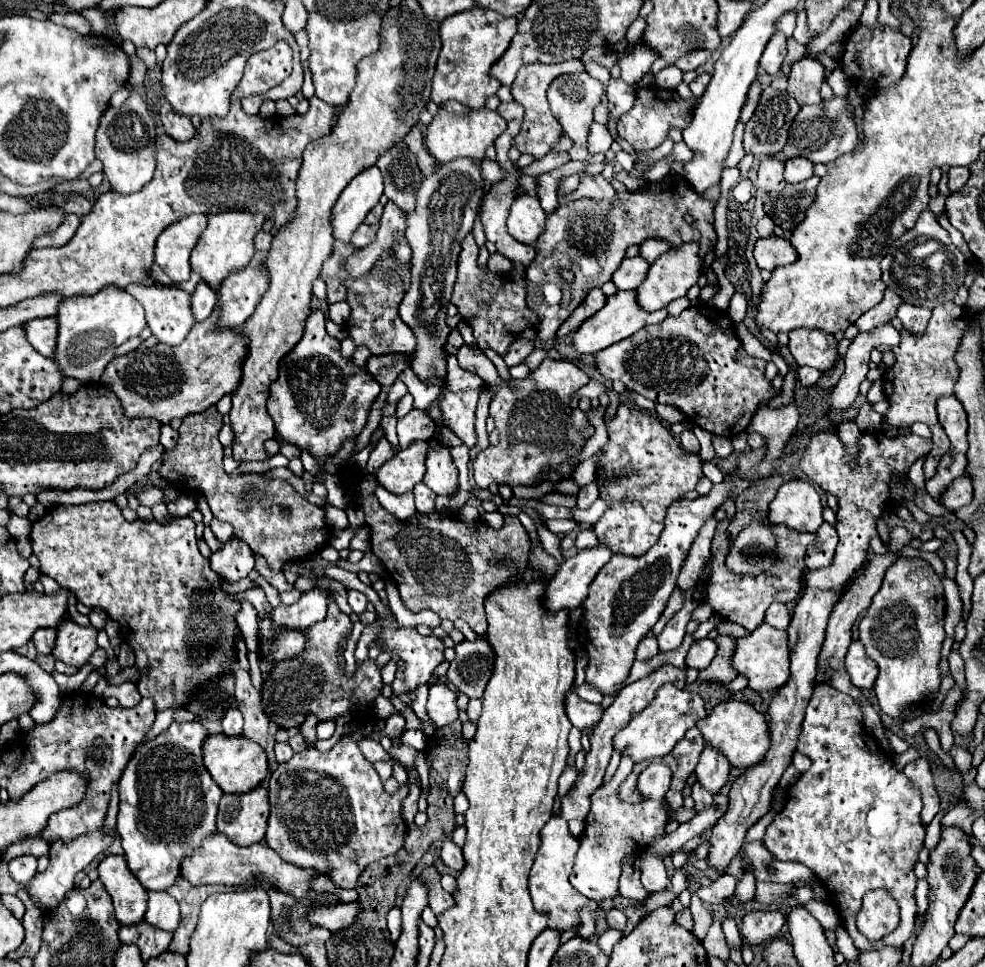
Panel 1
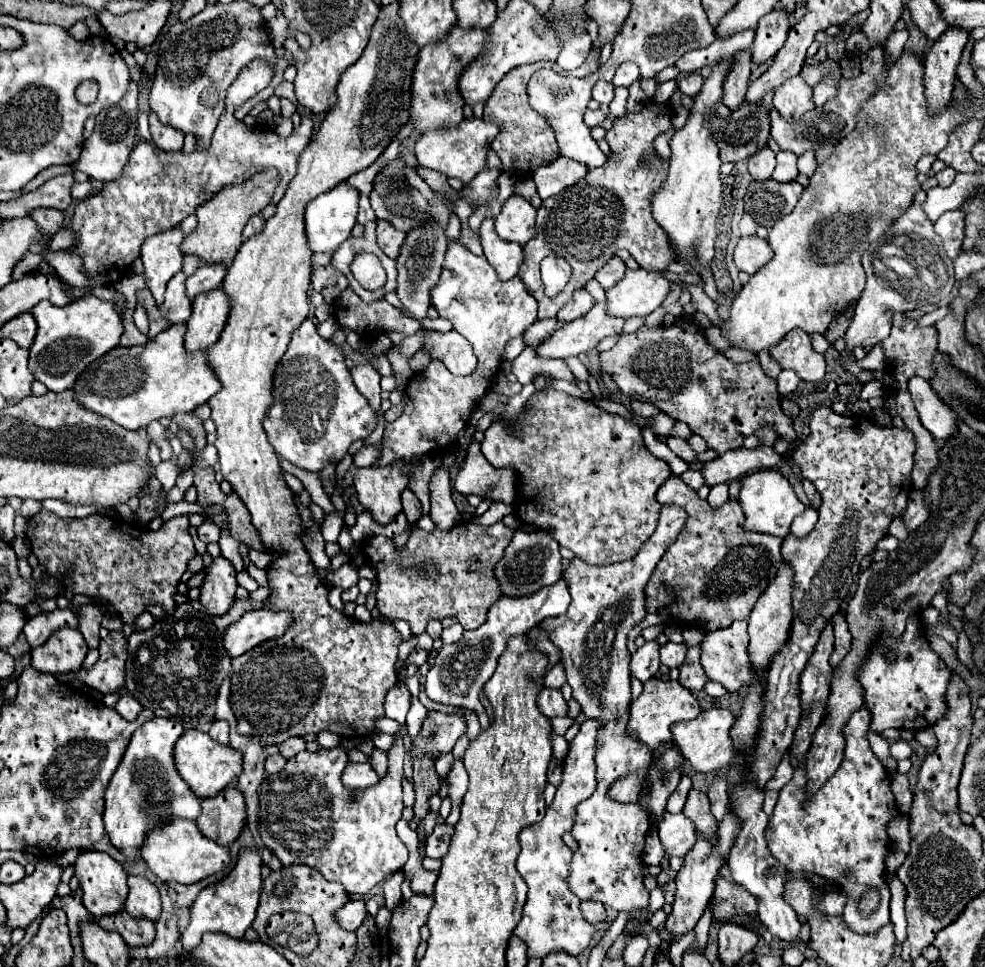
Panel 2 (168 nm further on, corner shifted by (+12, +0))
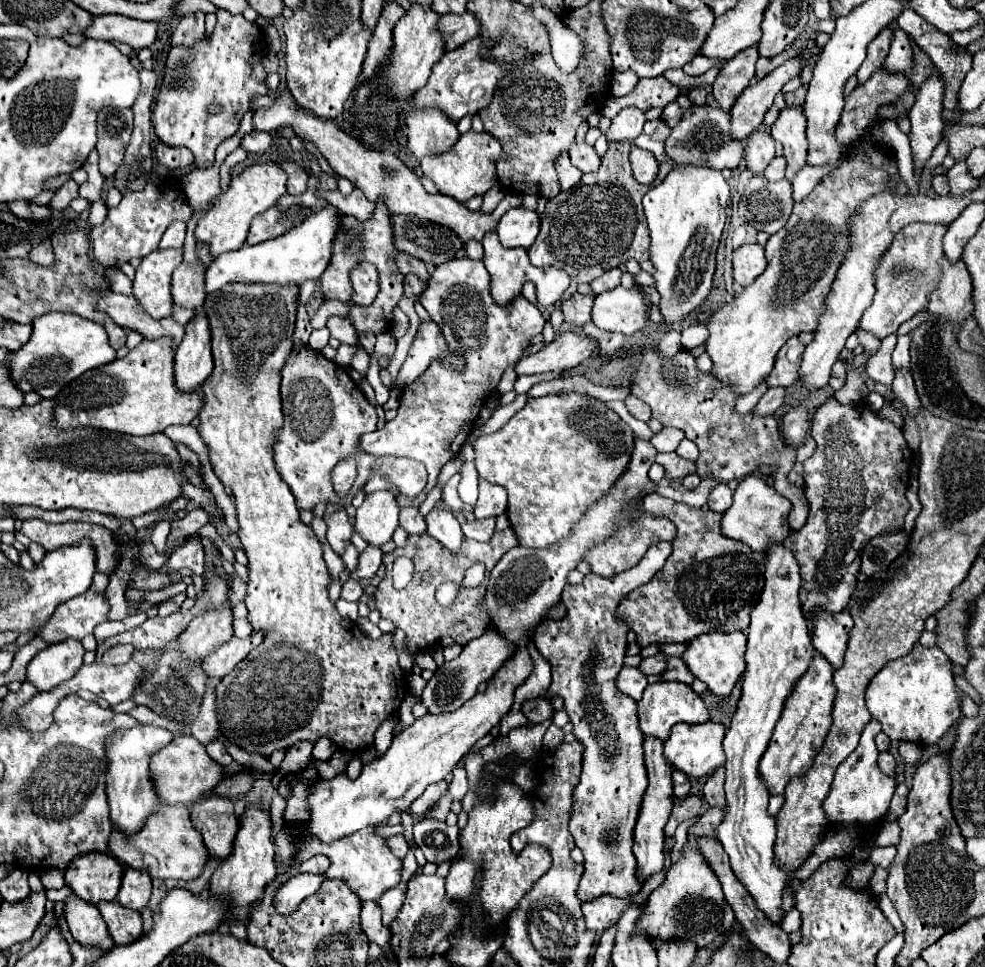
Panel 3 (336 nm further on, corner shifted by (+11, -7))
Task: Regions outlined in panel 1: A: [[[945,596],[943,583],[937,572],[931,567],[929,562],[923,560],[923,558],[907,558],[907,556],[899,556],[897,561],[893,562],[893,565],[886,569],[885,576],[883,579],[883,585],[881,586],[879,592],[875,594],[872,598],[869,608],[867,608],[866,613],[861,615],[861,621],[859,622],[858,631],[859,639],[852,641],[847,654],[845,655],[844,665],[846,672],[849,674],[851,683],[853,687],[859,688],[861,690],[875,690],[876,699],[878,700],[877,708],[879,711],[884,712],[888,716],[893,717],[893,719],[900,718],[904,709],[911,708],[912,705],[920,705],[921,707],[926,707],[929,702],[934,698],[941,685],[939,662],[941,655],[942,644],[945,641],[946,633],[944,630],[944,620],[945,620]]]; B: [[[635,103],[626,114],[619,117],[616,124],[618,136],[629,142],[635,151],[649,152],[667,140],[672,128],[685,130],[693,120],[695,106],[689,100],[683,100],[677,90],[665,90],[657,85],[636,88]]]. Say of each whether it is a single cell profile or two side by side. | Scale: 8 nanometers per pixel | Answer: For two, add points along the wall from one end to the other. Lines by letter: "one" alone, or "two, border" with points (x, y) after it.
A: two, border (859, 639), (864, 652), (878, 667), (878, 675), (873, 688)
B: one

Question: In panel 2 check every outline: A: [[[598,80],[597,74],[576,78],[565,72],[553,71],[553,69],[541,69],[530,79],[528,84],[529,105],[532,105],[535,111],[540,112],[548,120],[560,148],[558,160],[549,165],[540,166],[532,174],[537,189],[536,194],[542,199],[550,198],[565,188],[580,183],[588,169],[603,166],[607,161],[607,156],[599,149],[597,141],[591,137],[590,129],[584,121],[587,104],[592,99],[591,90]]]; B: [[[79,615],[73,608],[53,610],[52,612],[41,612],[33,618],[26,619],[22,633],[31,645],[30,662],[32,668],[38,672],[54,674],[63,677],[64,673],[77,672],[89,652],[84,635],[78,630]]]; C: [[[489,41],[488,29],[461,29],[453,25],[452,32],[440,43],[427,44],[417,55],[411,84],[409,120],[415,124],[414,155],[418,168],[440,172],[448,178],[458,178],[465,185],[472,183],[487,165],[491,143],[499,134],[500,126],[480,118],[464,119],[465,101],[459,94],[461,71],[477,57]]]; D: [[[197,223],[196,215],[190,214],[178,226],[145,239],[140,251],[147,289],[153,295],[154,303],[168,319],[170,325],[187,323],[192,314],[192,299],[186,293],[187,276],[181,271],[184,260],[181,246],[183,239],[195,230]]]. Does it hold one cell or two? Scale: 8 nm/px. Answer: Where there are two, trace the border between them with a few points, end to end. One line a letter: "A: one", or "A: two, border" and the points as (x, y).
A: two, border (560, 155), (572, 158), (588, 168)
B: two, border (77, 629), (70, 626), (62, 627), (57, 629), (43, 643), (32, 647)
C: two, border (463, 118), (455, 126), (426, 131), (416, 136)
D: two, border (180, 271), (166, 283), (163, 301), (158, 306)

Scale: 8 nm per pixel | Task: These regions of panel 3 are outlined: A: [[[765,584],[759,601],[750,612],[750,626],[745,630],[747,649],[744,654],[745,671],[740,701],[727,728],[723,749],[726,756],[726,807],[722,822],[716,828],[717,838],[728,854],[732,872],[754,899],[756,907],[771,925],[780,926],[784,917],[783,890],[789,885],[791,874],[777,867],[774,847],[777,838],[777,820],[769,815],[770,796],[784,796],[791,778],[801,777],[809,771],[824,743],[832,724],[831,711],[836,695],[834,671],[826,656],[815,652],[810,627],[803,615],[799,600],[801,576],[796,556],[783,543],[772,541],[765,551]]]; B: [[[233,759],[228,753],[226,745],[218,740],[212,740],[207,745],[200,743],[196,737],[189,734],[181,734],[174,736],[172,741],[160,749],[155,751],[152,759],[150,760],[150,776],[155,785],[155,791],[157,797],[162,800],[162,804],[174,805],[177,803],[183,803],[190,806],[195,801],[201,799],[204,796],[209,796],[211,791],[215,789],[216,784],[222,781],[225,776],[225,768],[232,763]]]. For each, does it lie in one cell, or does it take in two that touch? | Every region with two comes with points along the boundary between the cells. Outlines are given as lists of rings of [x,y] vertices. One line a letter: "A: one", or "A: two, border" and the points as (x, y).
A: two, border (815, 652), (807, 669), (785, 698), (780, 716), (759, 759), (758, 773), (770, 795)
B: two, border (205, 745), (204, 748), (207, 754), (224, 768)

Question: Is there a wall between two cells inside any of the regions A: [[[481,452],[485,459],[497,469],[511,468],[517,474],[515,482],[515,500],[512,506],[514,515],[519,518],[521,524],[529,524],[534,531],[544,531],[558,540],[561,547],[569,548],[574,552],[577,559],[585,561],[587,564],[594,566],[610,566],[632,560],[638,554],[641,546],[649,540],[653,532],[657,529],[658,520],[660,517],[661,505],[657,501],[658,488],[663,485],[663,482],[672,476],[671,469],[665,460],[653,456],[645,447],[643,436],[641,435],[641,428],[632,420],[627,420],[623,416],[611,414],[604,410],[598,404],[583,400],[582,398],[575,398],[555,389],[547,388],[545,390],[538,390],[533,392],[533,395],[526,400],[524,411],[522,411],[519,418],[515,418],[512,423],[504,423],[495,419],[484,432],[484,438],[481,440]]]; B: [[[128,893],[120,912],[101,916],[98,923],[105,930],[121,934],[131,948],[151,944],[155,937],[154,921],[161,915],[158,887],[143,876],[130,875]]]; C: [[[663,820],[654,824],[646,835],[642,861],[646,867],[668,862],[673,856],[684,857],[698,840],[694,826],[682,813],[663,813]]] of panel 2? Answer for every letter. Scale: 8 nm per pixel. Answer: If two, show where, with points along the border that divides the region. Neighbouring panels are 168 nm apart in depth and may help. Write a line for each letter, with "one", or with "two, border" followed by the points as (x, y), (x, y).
A: one
B: two, border (122, 910), (134, 917), (147, 917), (153, 921)
C: two, border (654, 827), (663, 850), (662, 860)

